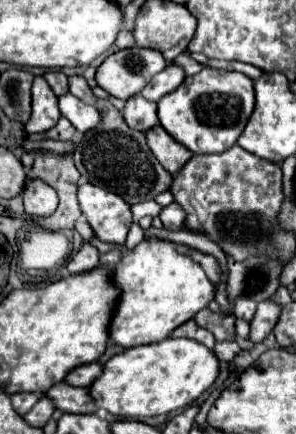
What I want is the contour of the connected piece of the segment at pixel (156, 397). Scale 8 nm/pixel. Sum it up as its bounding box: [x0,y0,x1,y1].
[88,338,218,418]

